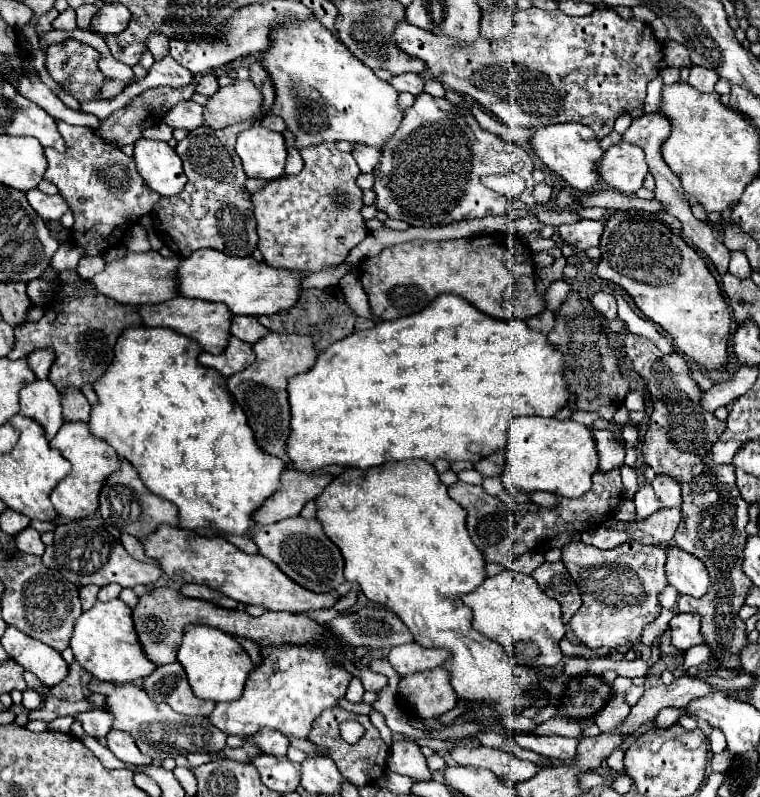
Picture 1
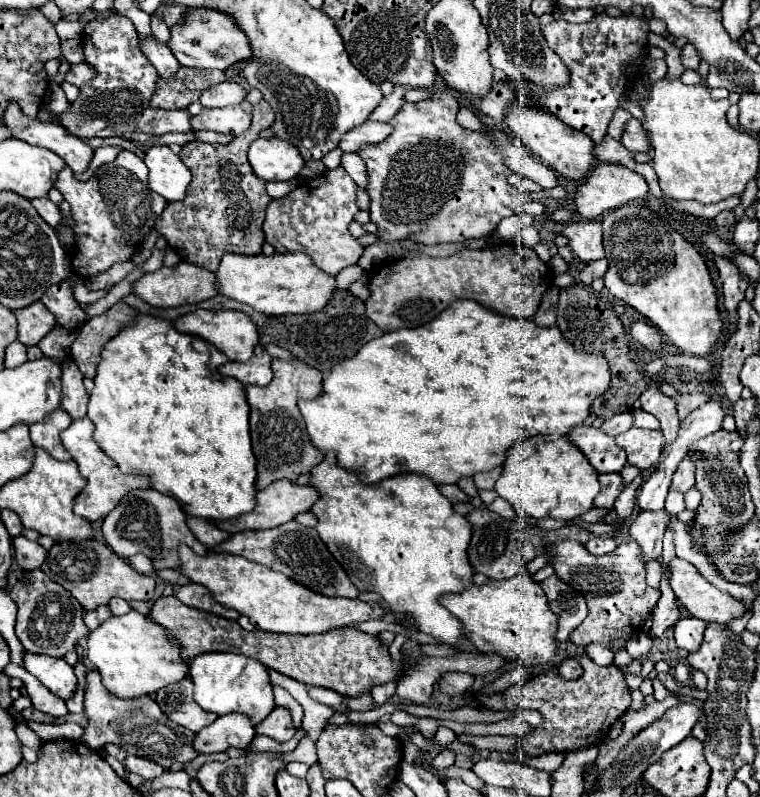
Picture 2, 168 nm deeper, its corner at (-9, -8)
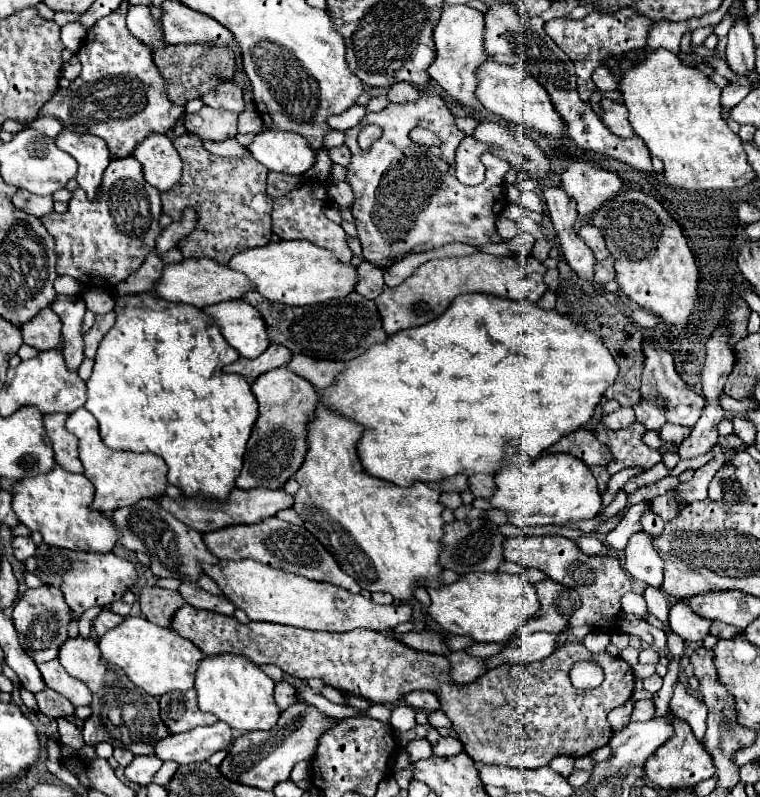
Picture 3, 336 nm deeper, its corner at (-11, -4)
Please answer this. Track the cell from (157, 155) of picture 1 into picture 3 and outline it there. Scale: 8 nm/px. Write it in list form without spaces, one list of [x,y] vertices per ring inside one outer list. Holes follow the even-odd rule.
[[[147,135],[147,139],[135,145],[133,157],[141,163],[145,181],[155,189],[167,191],[167,187],[173,187],[179,181],[181,159],[167,135]]]

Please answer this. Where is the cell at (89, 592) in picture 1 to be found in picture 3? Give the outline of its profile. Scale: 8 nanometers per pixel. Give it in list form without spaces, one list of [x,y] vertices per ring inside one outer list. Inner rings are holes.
[[[105,609],[95,621],[93,621],[93,627],[95,627],[95,631],[97,631],[97,635],[101,637],[101,635],[105,635],[109,629],[113,629],[113,627],[117,627],[119,623],[123,623],[125,621],[125,617],[119,617],[119,615],[115,615],[115,613],[111,613],[109,609]]]

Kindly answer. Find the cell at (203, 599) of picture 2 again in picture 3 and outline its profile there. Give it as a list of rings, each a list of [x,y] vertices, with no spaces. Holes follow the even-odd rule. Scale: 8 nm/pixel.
[[[181,583],[179,593],[181,593],[181,597],[183,597],[191,607],[195,607],[195,609],[215,611],[215,613],[221,613],[221,615],[233,615],[233,611],[235,611],[235,605],[233,605],[229,599],[211,595],[211,593],[207,593],[207,591],[203,591],[203,589],[201,589],[199,585],[195,585],[195,583]]]

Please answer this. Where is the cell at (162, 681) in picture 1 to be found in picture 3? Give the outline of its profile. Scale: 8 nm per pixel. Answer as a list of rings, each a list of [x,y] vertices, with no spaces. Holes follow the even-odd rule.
[[[171,691],[159,699],[161,705],[161,721],[171,733],[189,731],[199,725],[213,725],[217,721],[215,715],[203,713],[197,707],[197,693],[191,691]]]

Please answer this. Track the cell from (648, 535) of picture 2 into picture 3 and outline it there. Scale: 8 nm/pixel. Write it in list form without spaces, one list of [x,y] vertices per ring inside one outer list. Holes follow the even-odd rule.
[[[635,533],[625,549],[625,571],[651,587],[661,587],[663,583],[663,559],[651,545],[649,533]]]

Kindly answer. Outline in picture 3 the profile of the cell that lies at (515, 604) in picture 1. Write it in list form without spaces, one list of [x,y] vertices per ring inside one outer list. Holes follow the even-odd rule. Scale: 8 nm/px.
[[[465,573],[455,583],[427,587],[431,605],[429,617],[451,635],[467,635],[479,643],[507,641],[539,609],[535,587],[521,575],[507,573]]]

